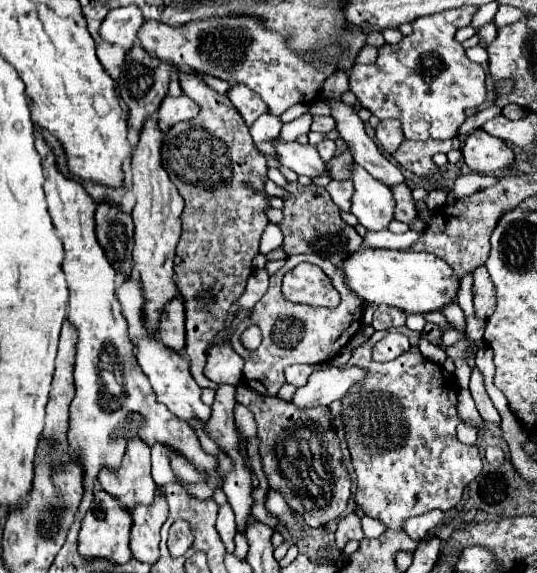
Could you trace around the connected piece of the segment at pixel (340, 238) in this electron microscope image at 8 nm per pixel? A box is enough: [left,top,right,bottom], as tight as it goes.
[278,182,362,266]

